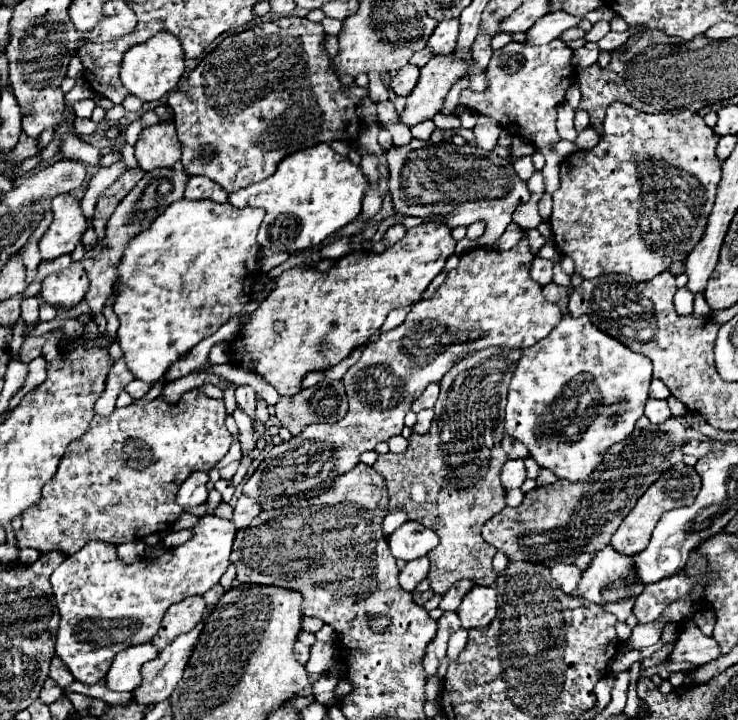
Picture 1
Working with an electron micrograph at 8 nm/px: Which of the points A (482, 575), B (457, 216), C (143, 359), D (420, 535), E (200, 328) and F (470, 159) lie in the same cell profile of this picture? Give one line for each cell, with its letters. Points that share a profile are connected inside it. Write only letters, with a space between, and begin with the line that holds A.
A
B F
C E
D

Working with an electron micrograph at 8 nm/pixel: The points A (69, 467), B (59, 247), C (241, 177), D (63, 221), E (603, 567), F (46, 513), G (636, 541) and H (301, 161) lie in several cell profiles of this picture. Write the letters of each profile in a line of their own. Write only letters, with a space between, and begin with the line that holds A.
A F
B D
C
E
G
H

